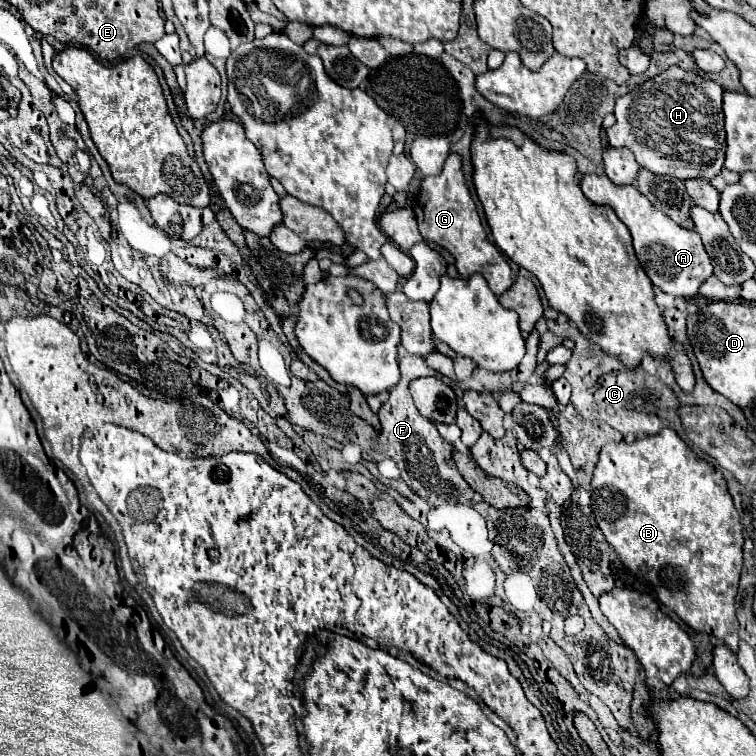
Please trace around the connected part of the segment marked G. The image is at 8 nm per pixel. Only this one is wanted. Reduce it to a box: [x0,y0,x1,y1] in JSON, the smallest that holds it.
[414,153,512,295]

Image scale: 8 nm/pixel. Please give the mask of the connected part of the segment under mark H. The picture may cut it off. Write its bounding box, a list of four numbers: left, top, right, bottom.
[608,65,726,181]

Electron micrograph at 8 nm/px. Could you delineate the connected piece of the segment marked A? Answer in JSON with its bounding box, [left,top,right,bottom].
[582,175,712,297]

